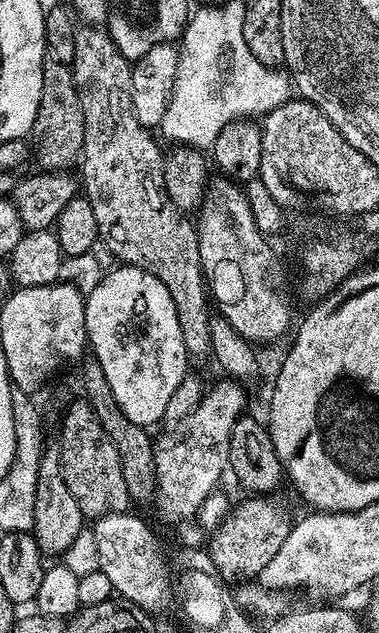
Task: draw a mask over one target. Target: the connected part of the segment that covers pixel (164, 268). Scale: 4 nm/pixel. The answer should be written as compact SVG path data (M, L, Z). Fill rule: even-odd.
M97 25L78 26L75 33L75 57L72 64L75 85L79 93L79 105L83 105L85 118L85 140L81 150L79 168L85 176L80 176L84 198L88 199L91 209L95 209L95 225L100 242L122 264L138 267L163 281L171 301L175 301L175 313L179 317L179 329L183 329L183 345L190 356L210 354L211 333L209 321L211 312L207 302L205 274L201 272L197 228L189 223L186 216L167 197L163 185L163 150L153 140L154 132L139 125L133 116L131 105L131 77L133 69L130 60L119 53L113 39L106 30Z

